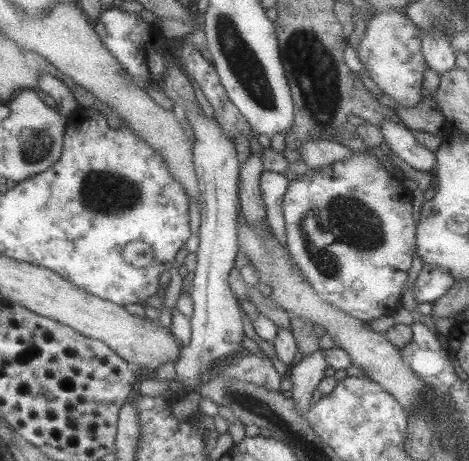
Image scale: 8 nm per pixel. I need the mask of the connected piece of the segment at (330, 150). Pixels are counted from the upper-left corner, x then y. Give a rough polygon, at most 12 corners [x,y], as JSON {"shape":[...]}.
{"shape":[[309,140],[298,153],[310,167],[352,156],[344,142]]}

